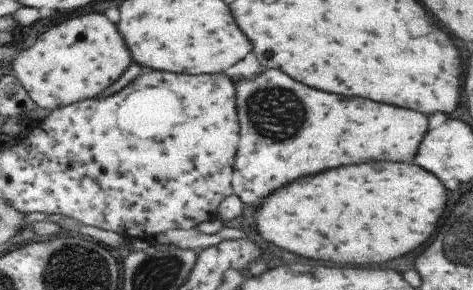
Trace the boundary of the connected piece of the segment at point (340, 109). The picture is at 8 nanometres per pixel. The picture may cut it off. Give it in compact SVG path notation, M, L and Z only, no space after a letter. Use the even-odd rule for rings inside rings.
M266 69L258 78L239 82L239 121L242 140L234 165L234 193L240 201L259 209L269 194L291 182L313 176L323 170L347 164L363 164L371 160L411 162L417 146L427 132L427 116L407 108L385 106L363 98L345 98L307 88L278 69Z

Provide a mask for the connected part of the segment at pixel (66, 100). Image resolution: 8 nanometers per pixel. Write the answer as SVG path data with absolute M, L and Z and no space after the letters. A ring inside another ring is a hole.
M93 12L51 27L31 47L18 53L11 66L35 103L53 112L108 91L126 74L131 62L131 50L118 24Z

